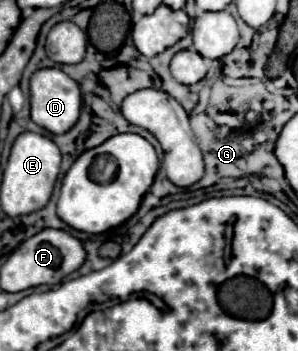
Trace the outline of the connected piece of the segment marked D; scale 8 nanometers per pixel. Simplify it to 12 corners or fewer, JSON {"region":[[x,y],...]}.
{"region":[[59,68],[31,76],[31,118],[51,134],[79,120],[81,92]]}

